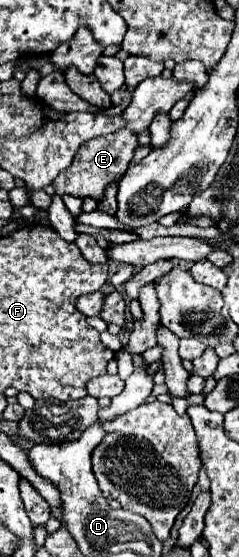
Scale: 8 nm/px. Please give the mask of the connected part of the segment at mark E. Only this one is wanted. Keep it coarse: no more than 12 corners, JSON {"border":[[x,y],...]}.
{"border":[[131,131],[83,143],[57,195],[103,197],[137,147]]}

